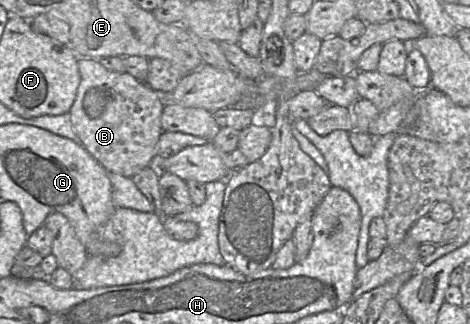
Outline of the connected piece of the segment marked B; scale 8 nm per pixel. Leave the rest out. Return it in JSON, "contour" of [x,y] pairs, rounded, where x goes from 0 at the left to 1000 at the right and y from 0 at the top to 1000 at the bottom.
{"contour":[[[168,179],[166,213],[170,259],[147,352],[153,392],[177,454],[221,515],[240,531],[279,549],[302,522],[332,503],[332,448],[347,407],[343,352],[351,312],[338,287],[309,256],[294,250],[270,222],[236,222],[211,185]]]}

